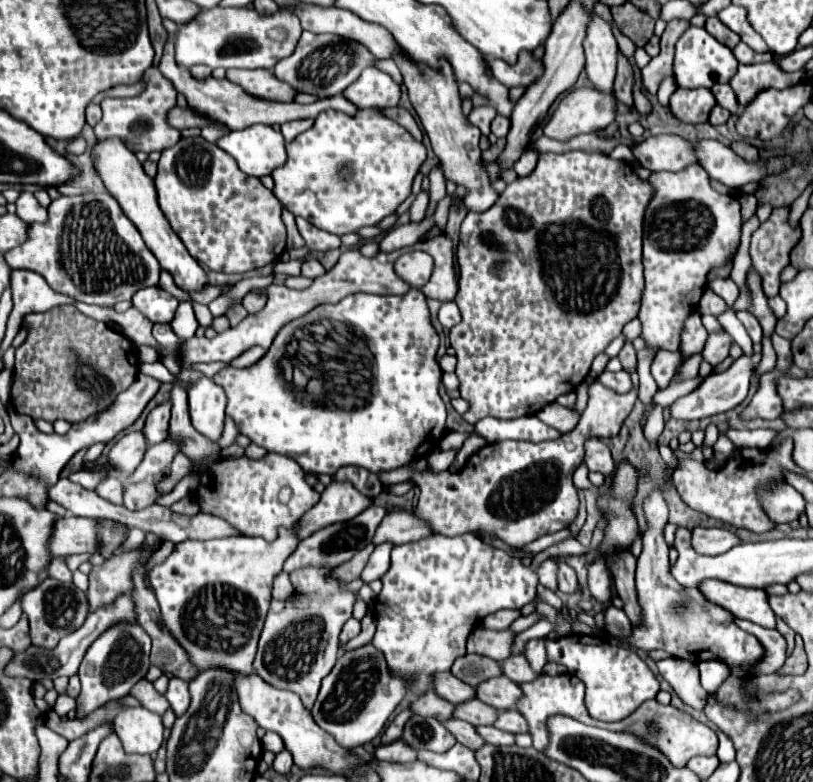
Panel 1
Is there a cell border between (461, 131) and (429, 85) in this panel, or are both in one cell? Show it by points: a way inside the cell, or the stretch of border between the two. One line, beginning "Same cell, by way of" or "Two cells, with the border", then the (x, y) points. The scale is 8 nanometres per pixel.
Same cell, by way of (454, 122), (443, 93)

